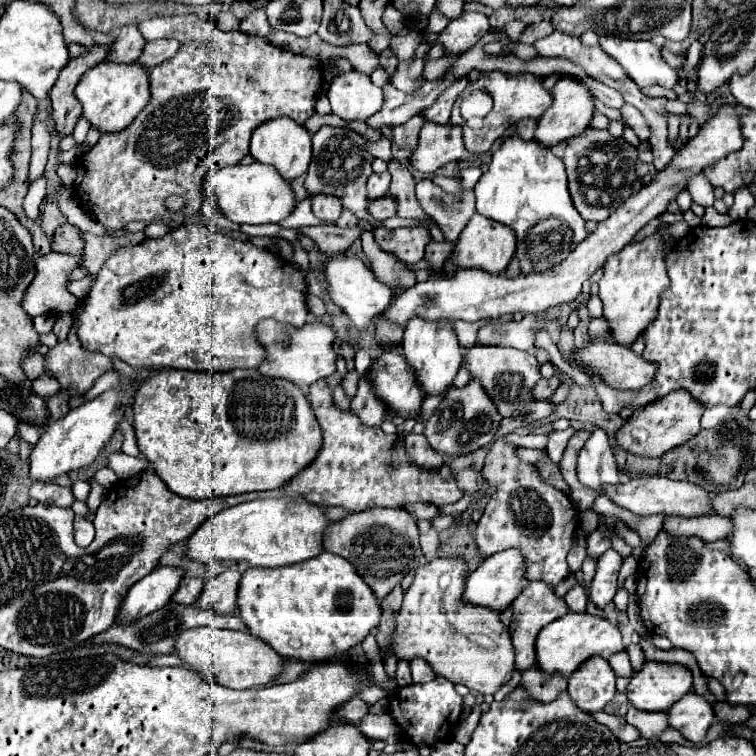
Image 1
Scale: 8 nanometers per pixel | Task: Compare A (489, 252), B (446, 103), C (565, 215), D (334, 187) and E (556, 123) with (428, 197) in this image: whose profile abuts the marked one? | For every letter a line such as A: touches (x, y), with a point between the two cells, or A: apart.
A: touches (464, 227)
B: apart
C: touches (474, 200)
D: apart
E: apart

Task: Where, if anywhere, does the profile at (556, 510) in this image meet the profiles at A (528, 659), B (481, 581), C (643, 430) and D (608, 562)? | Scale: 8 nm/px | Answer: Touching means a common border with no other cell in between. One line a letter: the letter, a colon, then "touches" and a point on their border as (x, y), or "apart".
A: touches (543, 581)
B: touches (520, 554)
C: apart
D: apart

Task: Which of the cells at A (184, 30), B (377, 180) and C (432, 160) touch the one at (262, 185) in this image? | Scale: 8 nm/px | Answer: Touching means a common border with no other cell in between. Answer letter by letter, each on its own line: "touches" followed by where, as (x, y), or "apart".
A: touches (204, 182)
B: apart
C: apart

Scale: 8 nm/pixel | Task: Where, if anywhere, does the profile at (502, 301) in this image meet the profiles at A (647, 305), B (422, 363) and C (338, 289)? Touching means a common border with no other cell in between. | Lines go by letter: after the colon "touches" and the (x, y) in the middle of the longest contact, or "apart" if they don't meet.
A: touches (616, 251)
B: touches (429, 319)
C: touches (388, 306)

